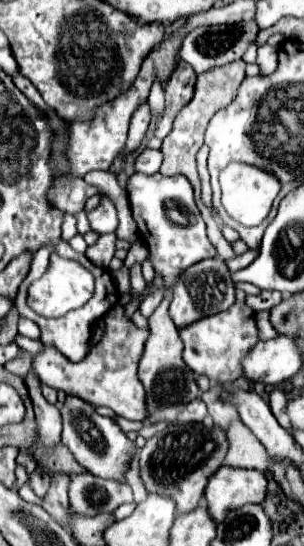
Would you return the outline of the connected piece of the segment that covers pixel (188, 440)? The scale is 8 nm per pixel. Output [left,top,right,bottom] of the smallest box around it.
[140,423,228,513]

